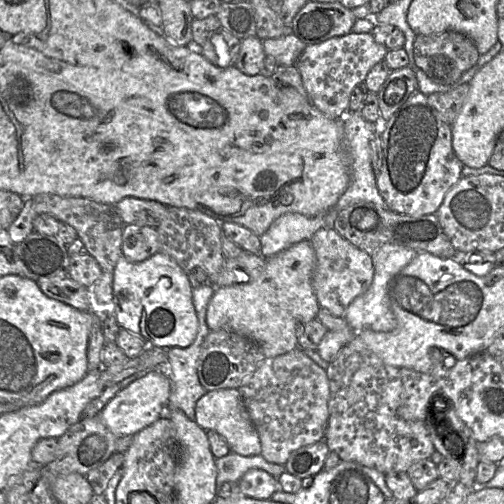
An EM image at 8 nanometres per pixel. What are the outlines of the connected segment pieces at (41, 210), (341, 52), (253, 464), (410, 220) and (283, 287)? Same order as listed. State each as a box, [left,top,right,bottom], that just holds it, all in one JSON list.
[[7,194,125,273],[296,32,388,119],[215,452,286,497],[332,202,458,258],[206,240,321,358]]

